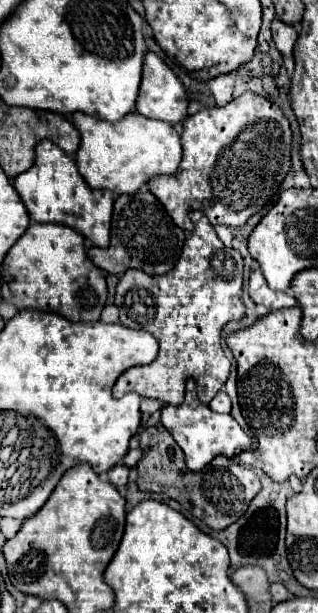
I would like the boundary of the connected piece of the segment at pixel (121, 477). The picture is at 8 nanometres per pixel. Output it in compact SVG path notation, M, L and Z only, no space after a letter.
M118 463L116 467L112 467L112 469L108 471L108 479L110 479L110 483L112 483L118 491L124 491L124 487L126 487L126 483L128 483L128 471L130 471L130 469L126 469L122 463Z

